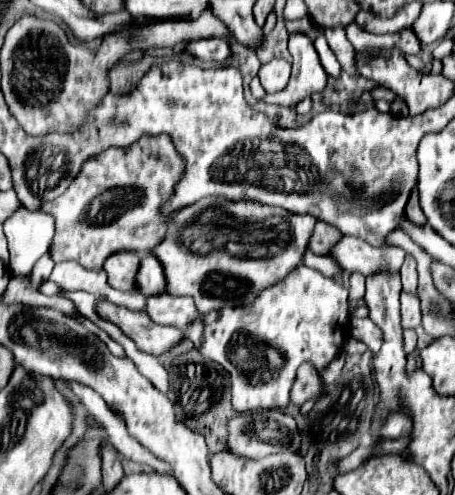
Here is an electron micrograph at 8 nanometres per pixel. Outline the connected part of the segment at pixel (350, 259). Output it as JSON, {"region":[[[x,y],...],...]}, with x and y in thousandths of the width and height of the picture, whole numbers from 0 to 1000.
{"region":[[[752,477],[747,489],[725,501],[725,517],[743,529],[756,549],[796,549],[800,558],[822,554],[840,541],[875,549],[888,529],[888,505],[875,497],[822,501],[796,481]]]}

